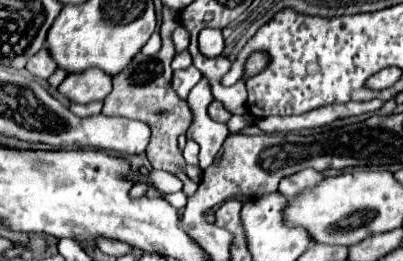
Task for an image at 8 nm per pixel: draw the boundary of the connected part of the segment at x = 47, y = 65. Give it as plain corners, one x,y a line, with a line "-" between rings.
43,48
43,50
39,50
39,52
27,62
25,68
27,68
27,72
33,74
35,78
47,80
47,78
57,70
57,64
55,64
53,58
49,56
49,52

